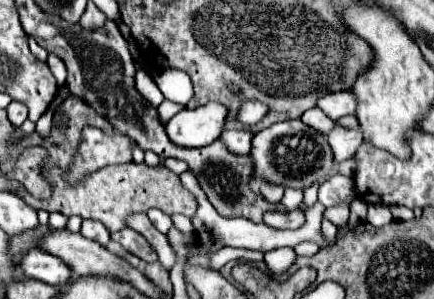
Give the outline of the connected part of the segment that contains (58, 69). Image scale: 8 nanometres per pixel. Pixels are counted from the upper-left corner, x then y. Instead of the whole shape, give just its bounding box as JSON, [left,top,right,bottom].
[47,55,67,87]

